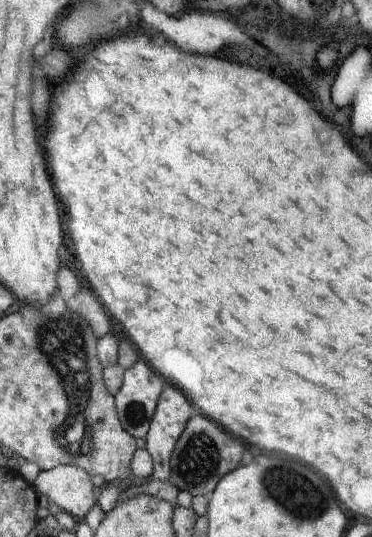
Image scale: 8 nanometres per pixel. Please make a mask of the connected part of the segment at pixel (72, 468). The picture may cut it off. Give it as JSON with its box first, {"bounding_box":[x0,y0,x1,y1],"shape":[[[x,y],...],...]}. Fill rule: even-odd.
{"bounding_box":[32,465,97,521],"shape":[[[60,465],[40,471],[32,485],[38,494],[45,494],[75,520],[83,521],[97,503],[90,478],[83,468],[76,465]]]}

